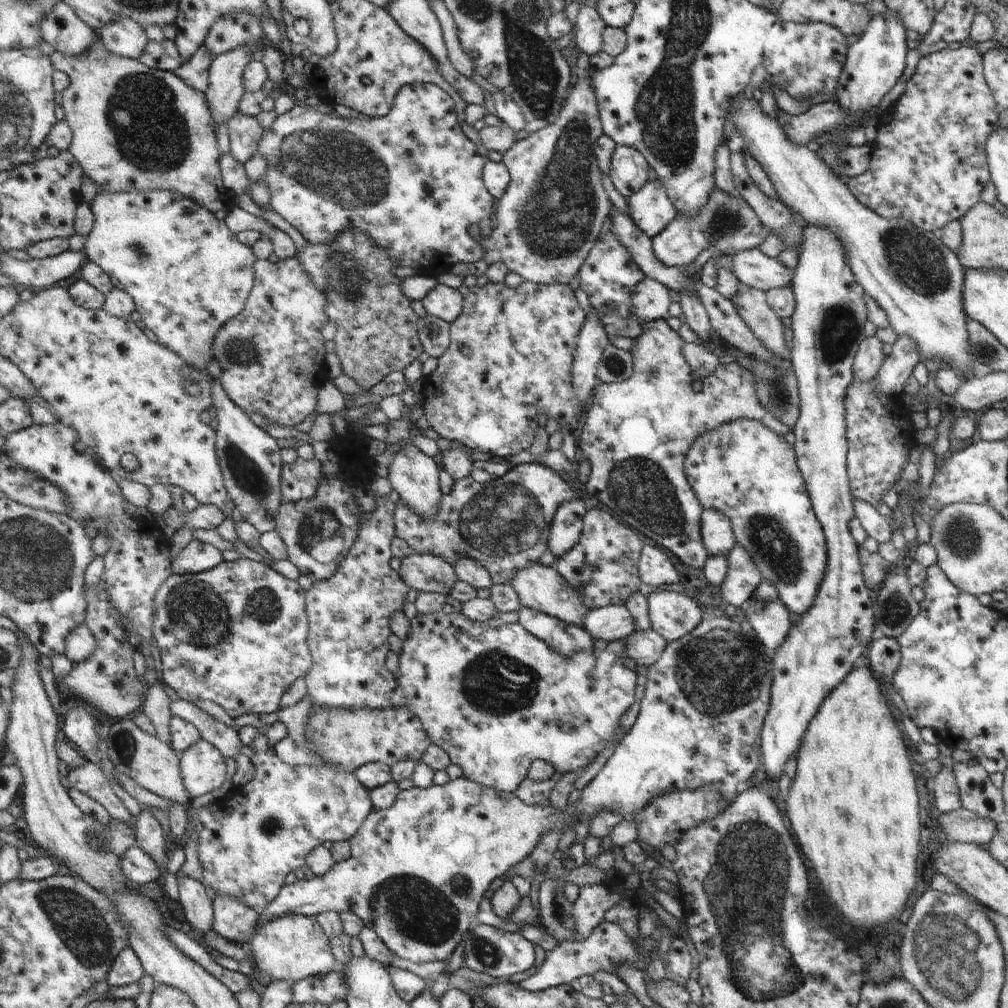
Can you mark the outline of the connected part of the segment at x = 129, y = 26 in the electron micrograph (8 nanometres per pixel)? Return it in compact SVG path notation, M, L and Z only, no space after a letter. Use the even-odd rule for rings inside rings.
M121 18L117 22L111 22L97 34L107 46L107 50L131 60L139 60L151 42L147 30L139 26L139 22L133 22L131 18Z

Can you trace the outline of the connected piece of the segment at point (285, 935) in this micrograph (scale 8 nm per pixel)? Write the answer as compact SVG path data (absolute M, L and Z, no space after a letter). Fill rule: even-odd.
M283 916L267 922L263 930L253 938L253 958L259 970L271 976L273 982L303 982L307 978L327 976L341 970L341 962L335 960L329 936L323 926L309 916Z

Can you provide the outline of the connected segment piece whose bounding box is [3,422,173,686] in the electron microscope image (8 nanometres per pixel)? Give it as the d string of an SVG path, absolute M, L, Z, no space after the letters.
M63 422L55 426L35 424L29 430L9 434L5 436L3 452L19 466L33 472L37 478L59 486L71 506L67 516L81 522L83 526L93 524L97 532L103 532L111 540L111 550L103 556L105 590L111 604L119 610L127 634L133 632L133 636L139 638L139 650L143 648L143 644L151 646L149 652L155 658L155 664L151 670L145 668L145 682L149 686L161 684L155 644L155 598L163 590L163 584L173 576L169 532L165 532L153 518L139 518L127 512L129 500L125 498L125 492L121 490L117 480L111 476L111 472L101 468L97 452L93 448L87 448L81 442L81 436Z

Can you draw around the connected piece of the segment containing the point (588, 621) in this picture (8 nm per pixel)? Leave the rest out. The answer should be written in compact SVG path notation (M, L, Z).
M605 606L587 610L581 628L587 630L591 638L601 638L605 642L627 638L635 632L633 618L625 606Z

